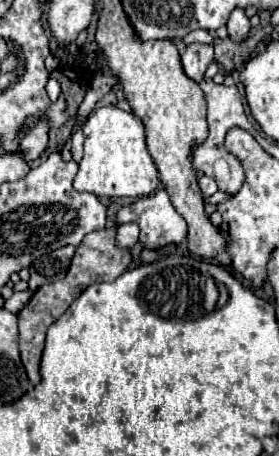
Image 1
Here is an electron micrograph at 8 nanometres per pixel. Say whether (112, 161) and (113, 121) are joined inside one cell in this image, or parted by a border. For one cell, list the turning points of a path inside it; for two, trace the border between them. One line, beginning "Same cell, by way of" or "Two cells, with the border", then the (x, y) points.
Same cell, by way of (113, 141)

